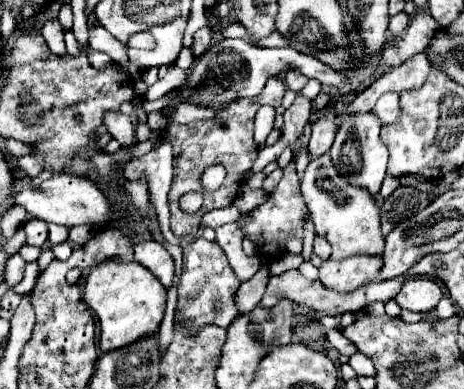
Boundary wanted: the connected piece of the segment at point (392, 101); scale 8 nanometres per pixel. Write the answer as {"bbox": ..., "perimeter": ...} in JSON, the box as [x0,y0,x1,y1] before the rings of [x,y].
{"bbox":[372,92,398,123],"perimeter":[[[388,92],[384,93],[380,96],[380,99],[376,101],[376,105],[374,105],[374,109],[372,109],[372,113],[382,121],[382,123],[392,123],[392,121],[396,121],[396,117],[398,117],[398,93],[396,92]]]}

